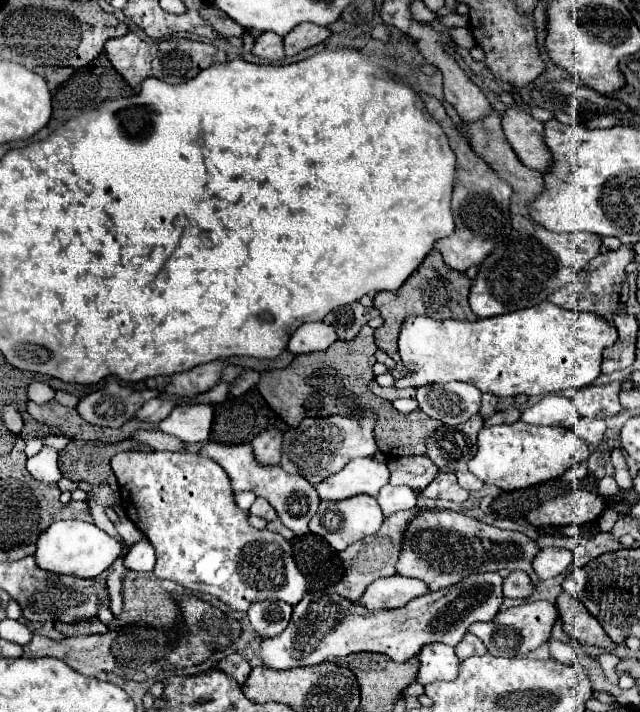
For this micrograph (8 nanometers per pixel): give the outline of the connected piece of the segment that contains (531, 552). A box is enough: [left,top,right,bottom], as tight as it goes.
[396,508,538,592]

